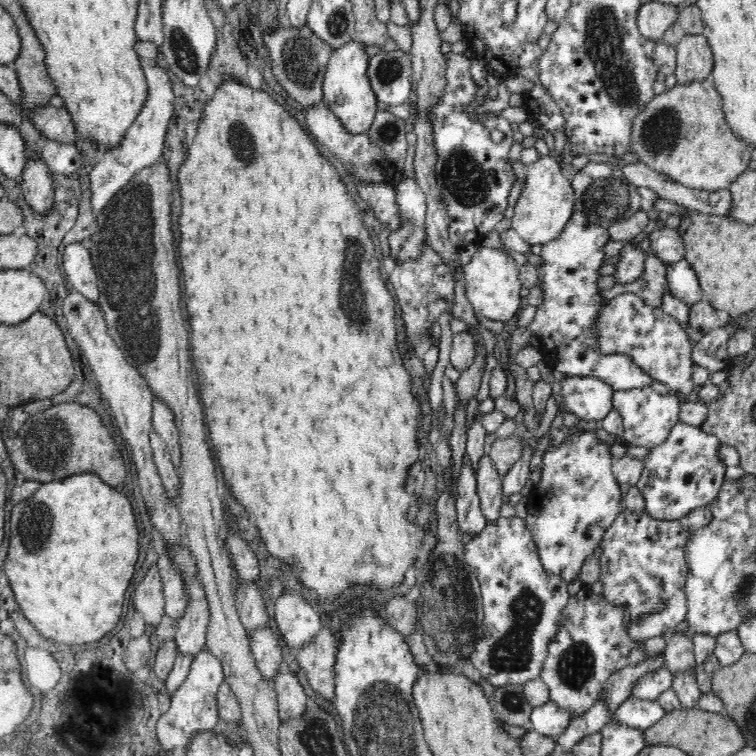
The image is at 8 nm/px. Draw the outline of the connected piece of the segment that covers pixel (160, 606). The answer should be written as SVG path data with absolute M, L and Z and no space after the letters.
M151 565L143 580L134 588L134 606L145 624L158 626L165 614L165 598L157 565Z

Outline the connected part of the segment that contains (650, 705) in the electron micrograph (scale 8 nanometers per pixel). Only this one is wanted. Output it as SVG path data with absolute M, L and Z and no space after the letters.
M630 696L616 709L614 718L623 725L644 730L656 724L666 713L657 700L642 700Z

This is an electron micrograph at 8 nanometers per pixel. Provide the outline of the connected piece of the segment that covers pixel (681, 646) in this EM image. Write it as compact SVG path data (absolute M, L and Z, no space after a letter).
M674 632L672 638L668 640L665 651L664 666L674 673L683 673L684 671L694 671L695 654L693 638L687 633Z

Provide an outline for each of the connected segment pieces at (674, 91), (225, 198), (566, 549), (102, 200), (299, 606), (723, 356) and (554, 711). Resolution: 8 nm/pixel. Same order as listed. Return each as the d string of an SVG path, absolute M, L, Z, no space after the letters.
M712 76L690 84L677 84L667 88L662 94L655 95L644 110L636 115L632 122L632 132L634 133L632 153L638 155L639 162L650 165L652 169L656 169L656 172L670 177L689 189L708 191L728 189L737 175L749 169L748 164L755 150L754 145L748 144L727 123L723 111L723 97L716 89Z
M226 80L209 98L203 113L205 117L198 124L186 162L180 166L177 174L184 198L182 216L178 218L180 266L184 274L184 304L190 316L192 332L192 364L198 374L200 396L206 396L200 400L204 404L210 442L218 454L224 480L230 486L236 502L248 508L246 512L254 516L262 541L266 540L268 552L278 558L290 558L280 561L290 567L302 568L299 577L301 584L304 588L314 590L318 598L334 600L358 584L378 592L398 588L404 582L408 568L414 566L416 554L428 534L428 528L418 520L408 520L408 510L410 506L418 506L420 496L406 492L410 478L408 470L420 460L418 424L422 419L422 411L418 400L414 400L410 374L404 368L398 350L396 302L382 279L380 258L378 254L374 256L374 250L356 250L370 242L370 234L362 234L365 226L360 222L363 219L360 209L321 147L312 143L298 119L266 91L252 89L250 85L236 80Z
M586 431L568 436L560 446L550 447L543 455L540 481L529 497L529 512L525 522L535 540L543 567L549 573L555 573L569 582L578 578L586 557L600 546L604 533L622 512L624 503L618 481L612 472L613 461L606 443L600 442L594 433Z
M157 63L145 66L144 75L146 75L146 84L148 85L148 98L142 112L136 117L135 123L128 128L120 147L106 151L104 158L96 162L89 174L90 190L92 191L90 202L94 214L99 213L114 194L129 180L132 180L140 168L154 164L163 155L168 124L174 116L174 90L170 77Z
M284 588L280 596L272 600L278 630L293 652L315 641L325 619L295 591Z
M730 323L727 327L718 327L702 337L693 345L691 356L695 366L702 366L711 374L720 370L726 371L730 364L726 344L734 332L741 330Z
M550 700L542 706L533 708L529 722L530 727L542 736L555 738L568 728L571 719L570 713Z

